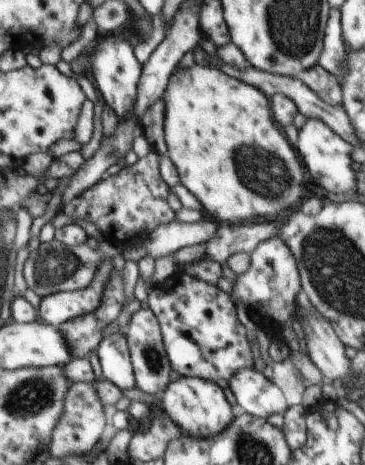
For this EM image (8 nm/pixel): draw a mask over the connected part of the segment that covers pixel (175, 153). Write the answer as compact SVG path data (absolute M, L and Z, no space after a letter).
M194 64L175 70L162 98L165 101L163 128L167 155L176 166L182 185L202 203L206 217L220 224L236 225L273 220L297 211L304 195L303 164L273 118L270 99L263 91L212 66Z

